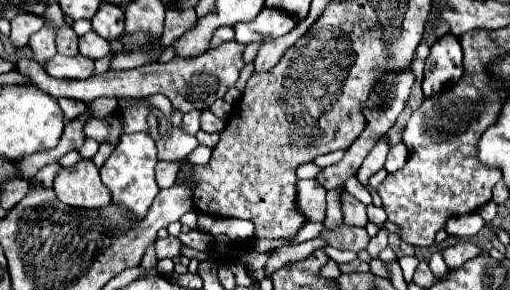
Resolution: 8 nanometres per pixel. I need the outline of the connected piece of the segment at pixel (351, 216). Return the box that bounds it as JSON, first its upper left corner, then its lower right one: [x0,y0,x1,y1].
[343,193,367,227]

